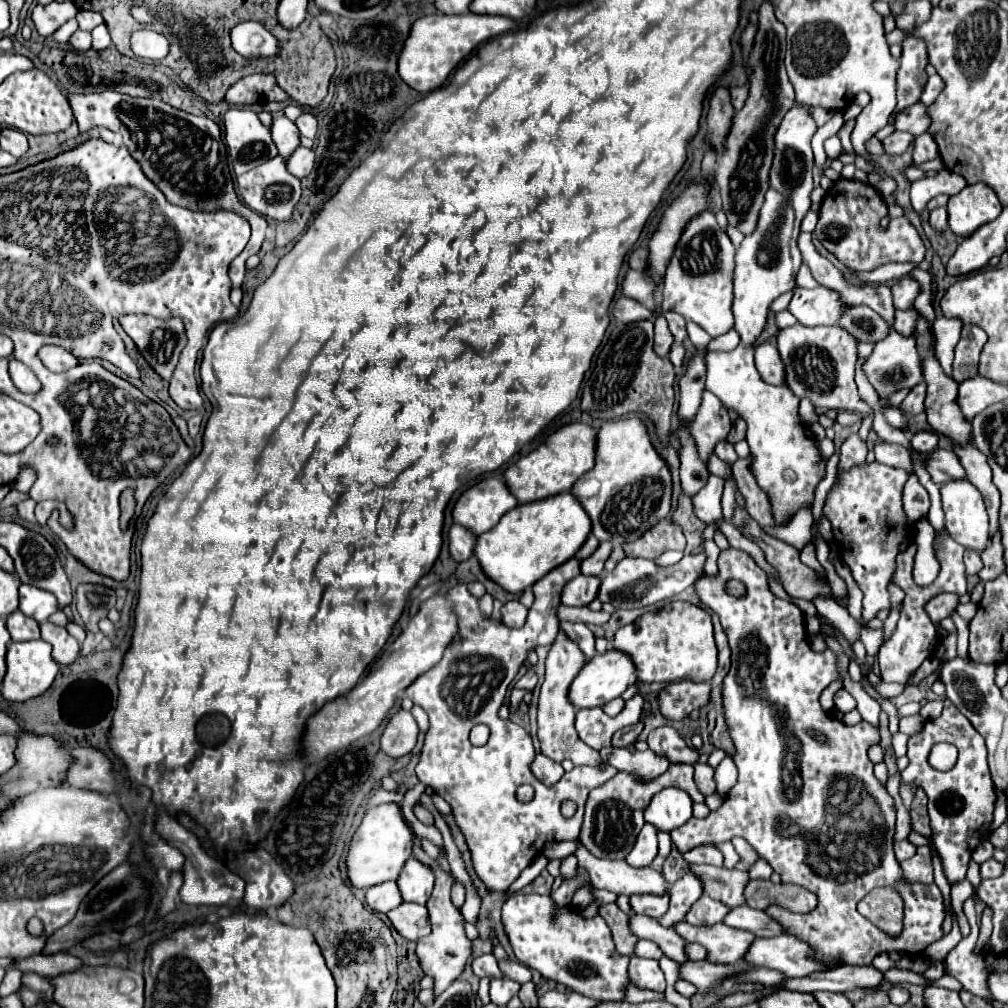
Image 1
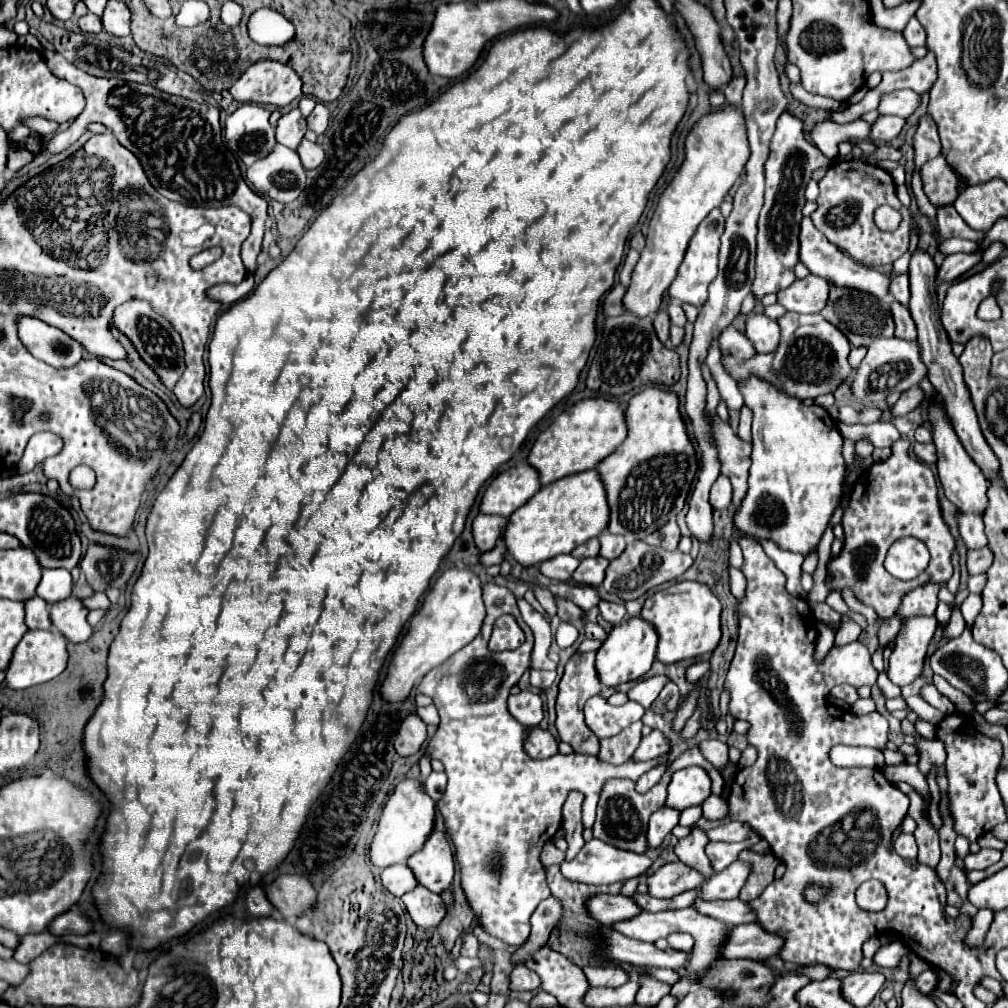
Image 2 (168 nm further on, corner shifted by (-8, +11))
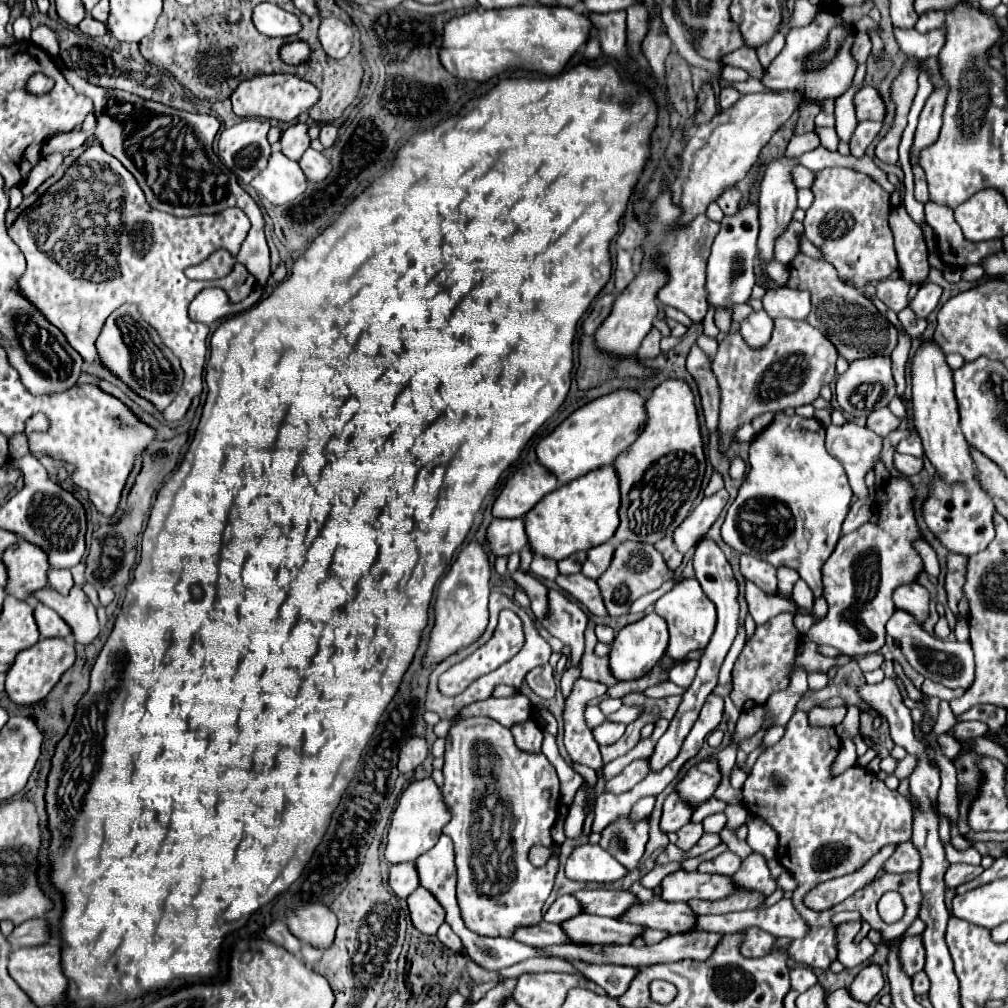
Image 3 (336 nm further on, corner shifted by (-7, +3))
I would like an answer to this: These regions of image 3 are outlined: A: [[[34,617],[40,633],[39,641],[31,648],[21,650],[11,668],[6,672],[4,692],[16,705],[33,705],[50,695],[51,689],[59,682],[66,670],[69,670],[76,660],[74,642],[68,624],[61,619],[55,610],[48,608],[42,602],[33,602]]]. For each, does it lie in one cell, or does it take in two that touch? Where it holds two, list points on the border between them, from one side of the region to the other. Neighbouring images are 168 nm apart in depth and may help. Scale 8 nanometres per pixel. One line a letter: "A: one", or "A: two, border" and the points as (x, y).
A: two, border (40, 637), (55, 637), (70, 638)

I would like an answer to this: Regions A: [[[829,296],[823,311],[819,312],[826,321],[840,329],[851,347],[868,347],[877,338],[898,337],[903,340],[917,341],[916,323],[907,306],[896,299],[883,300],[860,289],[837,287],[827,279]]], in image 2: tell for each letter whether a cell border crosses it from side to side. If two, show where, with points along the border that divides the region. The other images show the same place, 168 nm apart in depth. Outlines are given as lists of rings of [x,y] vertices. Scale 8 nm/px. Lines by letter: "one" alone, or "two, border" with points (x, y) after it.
A: two, border (890, 300), (888, 304), (893, 319), (895, 336)

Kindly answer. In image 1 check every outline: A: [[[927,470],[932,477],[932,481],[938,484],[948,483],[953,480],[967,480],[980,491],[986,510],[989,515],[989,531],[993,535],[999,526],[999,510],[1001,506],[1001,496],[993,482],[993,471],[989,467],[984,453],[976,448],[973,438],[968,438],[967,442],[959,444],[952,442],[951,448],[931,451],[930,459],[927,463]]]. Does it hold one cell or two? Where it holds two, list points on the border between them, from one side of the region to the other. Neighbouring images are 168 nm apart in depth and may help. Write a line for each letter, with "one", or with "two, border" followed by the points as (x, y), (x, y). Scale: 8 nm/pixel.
A: two, border (951, 448), (963, 467), (967, 479)

